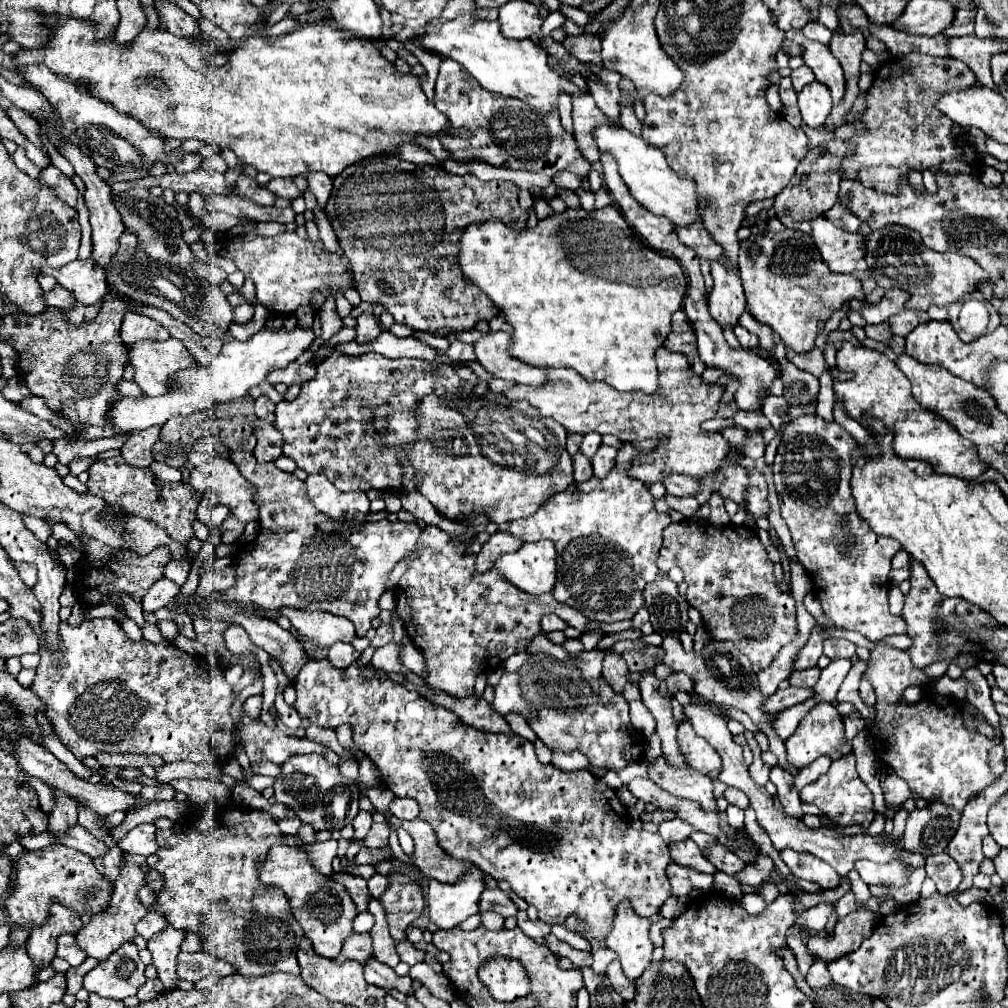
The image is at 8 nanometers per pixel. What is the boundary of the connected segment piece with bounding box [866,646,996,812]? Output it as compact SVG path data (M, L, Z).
M878 646L870 654L872 654L872 664L866 668L866 678L874 686L876 698L878 698L876 706L874 706L876 714L878 714L876 716L878 726L872 734L876 738L880 761L884 762L886 766L890 766L902 780L908 782L912 794L932 794L932 798L936 798L938 802L962 812L962 808L966 806L968 800L972 800L972 796L976 796L980 790L984 790L996 782L996 774L992 772L992 768L988 764L990 748L994 746L994 742L982 734L972 734L964 728L962 712L958 710L960 704L952 698L934 694L928 688L924 690L924 696L918 704L908 704L908 702L904 702L904 698L900 698L900 690L904 690L906 686L934 682L934 678L928 678L922 670L912 666L912 662L904 650L896 650L892 646Z

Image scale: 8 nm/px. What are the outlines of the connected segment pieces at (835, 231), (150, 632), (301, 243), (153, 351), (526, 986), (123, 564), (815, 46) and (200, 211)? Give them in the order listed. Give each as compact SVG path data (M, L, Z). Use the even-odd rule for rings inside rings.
M824 216L810 220L810 226L812 226L812 240L822 260L828 264L828 268L832 272L854 274L866 286L864 292L868 294L876 284L866 274L862 234L842 232L842 228L830 224Z
M144 624L144 628L142 628L142 632L144 632L144 638L148 640L148 642L152 642L152 644L160 644L160 642L170 642L168 638L164 638L162 636L162 632L158 630L158 626L154 626L154 624Z
M284 232L284 234L274 236L274 238L256 236L256 238L248 240L248 242L230 244L228 248L220 250L220 254L224 254L226 258L230 258L236 264L236 268L240 272L244 272L246 278L254 280L258 302L264 308L268 308L270 312L274 312L274 314L292 314L292 312L296 312L298 306L308 306L312 302L312 292L314 290L320 290L328 298L328 296L344 294L348 288L352 288L352 276L346 270L346 266L342 264L342 256L340 254L330 252L326 248L322 248L322 252L316 254L316 246L308 238L300 238L294 232Z
M174 338L164 342L140 340L128 346L128 362L134 368L134 382L148 396L164 394L174 372L196 364L180 340Z
M496 956L494 960L486 960L478 968L478 974L494 1000L512 1002L530 992L530 974L518 960Z
M86 536L78 538L84 546L82 552L86 552L86 566L78 578L78 600L82 606L112 604L122 616L126 616L122 596L128 594L136 602L142 602L148 588L164 578L164 566L170 562L170 552L166 552L166 548L156 548L150 556L134 556L134 552L114 552L114 548L106 548L106 544L98 544L98 540Z
M790 30L786 32L786 36L804 48L804 54L802 54L804 64L812 68L818 82L830 88L834 104L838 104L840 98L844 96L844 74L842 74L842 66L838 64L838 58L830 52L828 46L816 40L808 40L802 34L802 30Z
M198 192L190 194L190 202L188 202L187 207L196 220L202 220L202 218L208 214L208 210L206 210L206 206L204 206L204 198L202 198L202 194L198 194Z

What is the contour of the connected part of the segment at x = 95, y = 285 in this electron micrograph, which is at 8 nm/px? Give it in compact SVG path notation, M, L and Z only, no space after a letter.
M90 258L68 262L59 269L48 266L40 268L40 274L53 276L60 286L76 294L82 304L96 304L106 294L106 276L102 272L102 268L94 268Z

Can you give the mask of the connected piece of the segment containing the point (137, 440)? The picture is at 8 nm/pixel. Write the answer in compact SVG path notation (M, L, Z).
M160 426L146 428L142 432L132 432L132 436L122 446L122 458L136 468L148 468L154 462L152 446L156 444Z

